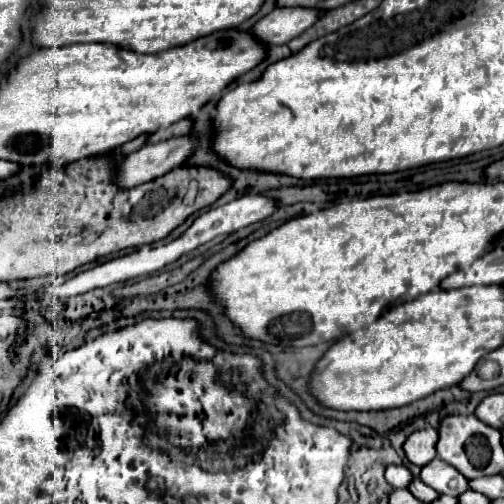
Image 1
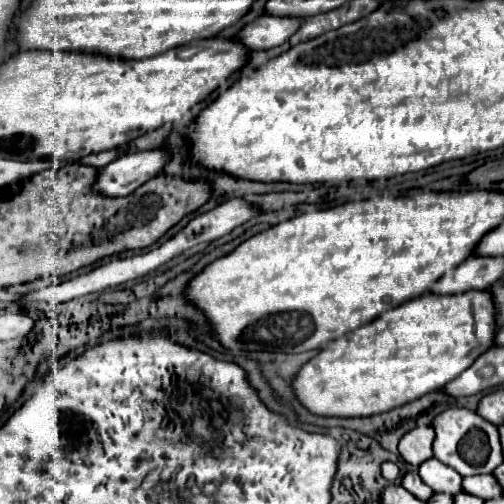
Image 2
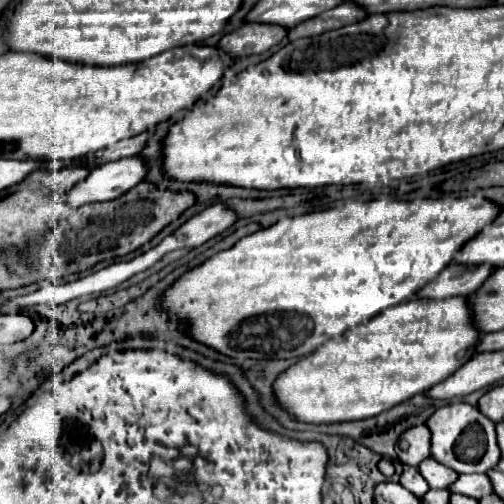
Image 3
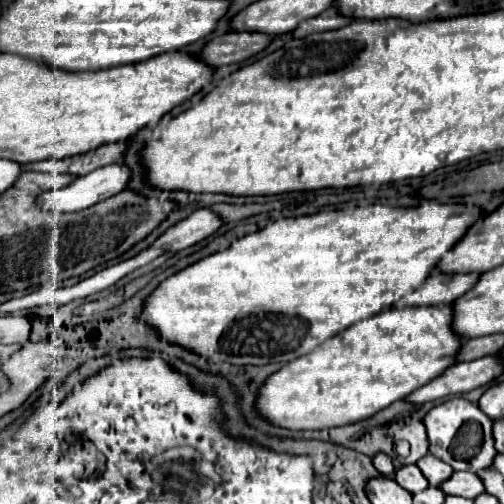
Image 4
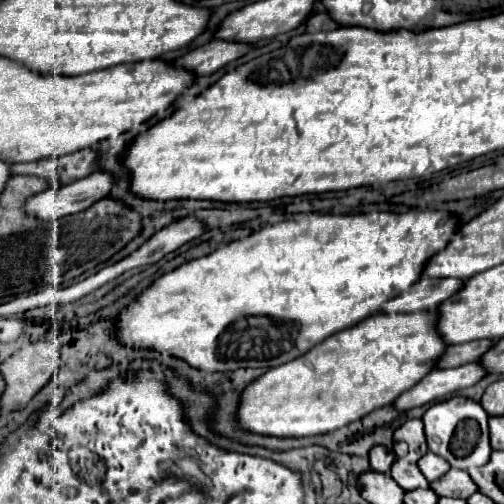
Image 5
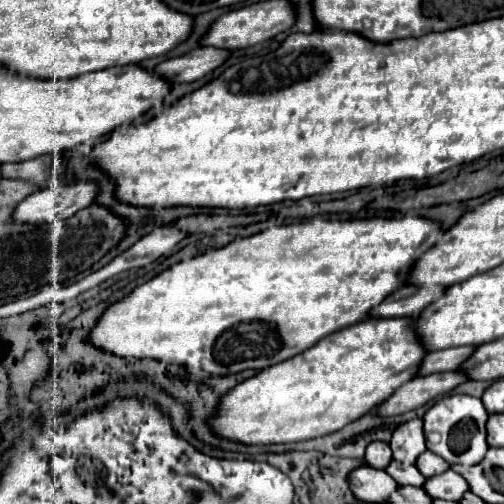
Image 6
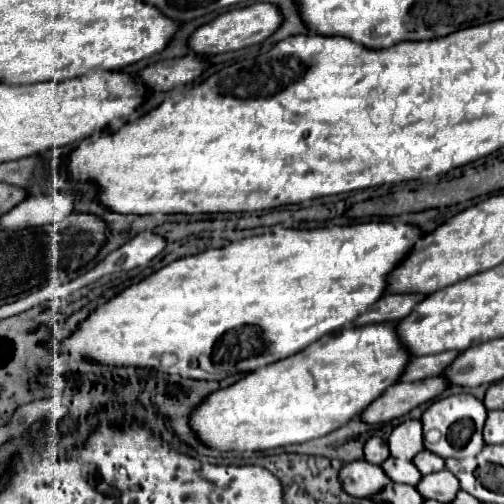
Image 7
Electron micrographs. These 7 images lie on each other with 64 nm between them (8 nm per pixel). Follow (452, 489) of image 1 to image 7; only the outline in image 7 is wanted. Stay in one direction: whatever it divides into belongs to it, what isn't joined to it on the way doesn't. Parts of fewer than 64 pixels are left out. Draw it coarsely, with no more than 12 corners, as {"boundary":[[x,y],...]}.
{"boundary":[[422,452],[414,458],[420,474],[432,474],[446,468],[440,456]]}

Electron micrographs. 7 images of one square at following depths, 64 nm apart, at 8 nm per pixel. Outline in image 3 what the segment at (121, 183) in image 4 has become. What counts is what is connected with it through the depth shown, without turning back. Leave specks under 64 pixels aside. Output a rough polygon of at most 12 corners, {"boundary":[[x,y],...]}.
{"boundary":[[128,156],[94,168],[66,194],[76,208],[138,186],[148,164]]}

